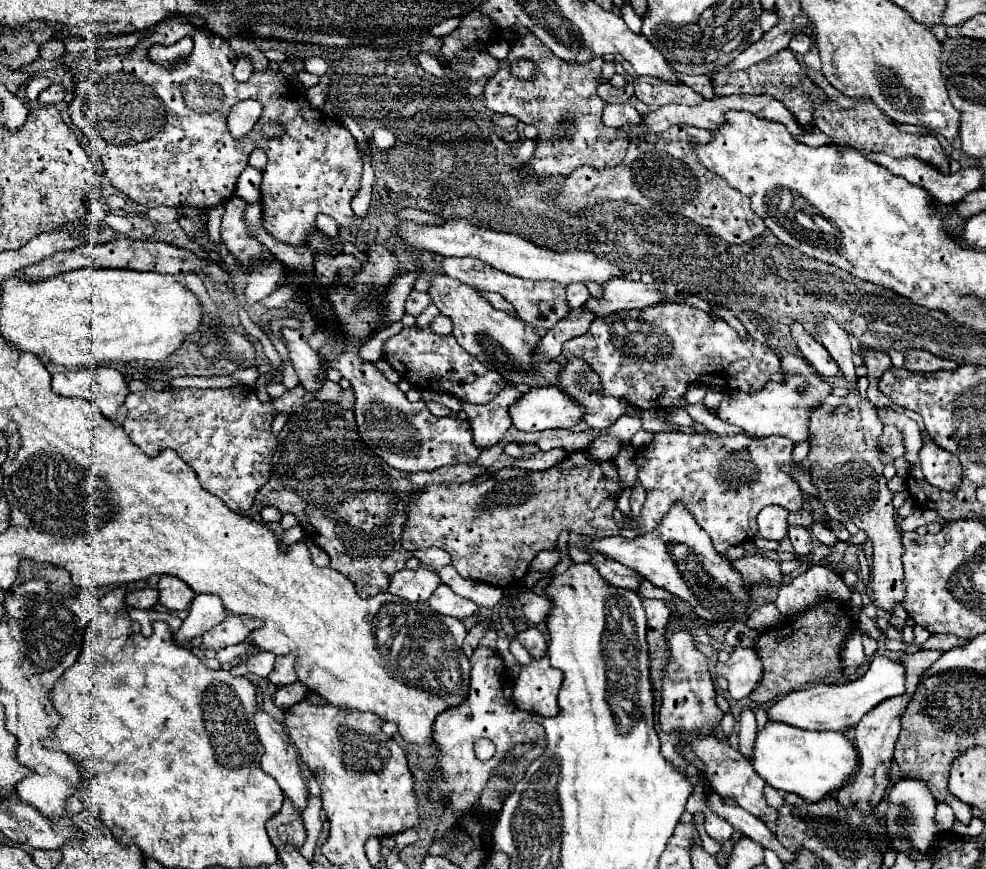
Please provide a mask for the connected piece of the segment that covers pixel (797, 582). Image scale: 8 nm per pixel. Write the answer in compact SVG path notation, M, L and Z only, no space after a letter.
M811 565L799 577L783 583L775 605L781 615L787 617L787 613L795 613L795 609L803 609L803 605L819 601L819 597L843 597L843 601L849 601L851 597L843 577L827 565Z

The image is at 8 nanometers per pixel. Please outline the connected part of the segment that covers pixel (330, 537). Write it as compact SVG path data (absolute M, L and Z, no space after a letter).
M309 401L287 417L287 423L279 435L279 447L273 455L271 477L257 491L255 499L263 507L277 507L281 513L295 515L307 539L311 539L331 557L331 569L345 573L345 577L353 581L358 595L366 599L388 592L389 577L401 571L407 559L413 557L413 553L401 545L401 533L407 523L407 509L421 487L433 483L467 483L481 473L481 467L471 467L465 463L455 467L441 467L431 473L395 471L371 449L367 449L357 433L351 411L343 411L337 405Z

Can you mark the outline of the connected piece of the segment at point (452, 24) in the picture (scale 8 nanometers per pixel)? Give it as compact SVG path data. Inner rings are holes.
M455 17L451 19L447 19L440 23L439 25L435 25L431 28L431 34L436 37L443 37L450 35L461 22L461 17Z

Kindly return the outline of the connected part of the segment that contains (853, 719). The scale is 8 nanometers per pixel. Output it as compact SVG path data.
M875 653L867 673L851 683L831 685L831 683L819 683L811 689L791 691L783 699L779 699L767 713L771 721L783 721L801 729L811 731L845 731L847 727L853 727L861 721L865 713L869 713L877 703L897 697L905 693L905 667L899 659L891 659L883 653Z

